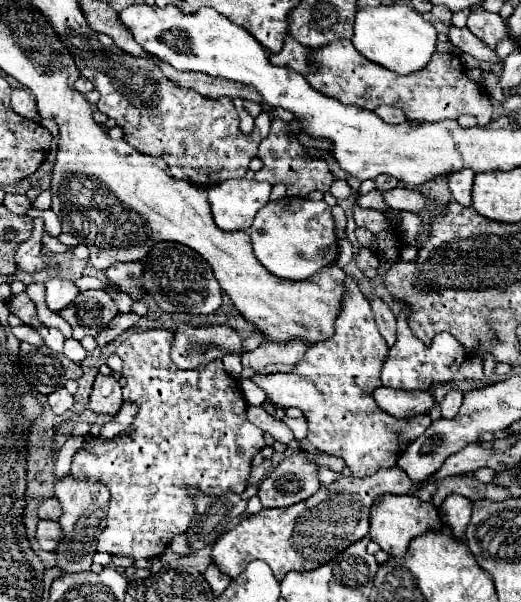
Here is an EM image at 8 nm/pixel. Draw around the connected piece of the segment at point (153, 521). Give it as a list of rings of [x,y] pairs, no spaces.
[[[169,330],[133,332],[117,346],[115,354],[123,362],[127,356],[131,356],[129,366],[123,364],[123,376],[127,378],[127,384],[123,386],[123,400],[135,402],[139,406],[139,414],[119,444],[113,440],[93,440],[73,458],[71,476],[99,478],[111,490],[107,528],[101,532],[97,542],[99,552],[129,556],[135,560],[161,556],[167,550],[171,538],[183,534],[193,520],[195,508],[187,486],[215,496],[221,496],[223,492],[241,494],[247,488],[253,456],[267,446],[263,432],[247,420],[247,402],[243,390],[239,382],[223,370],[223,362],[213,360],[205,368],[181,370],[171,360],[171,346],[173,332]]]

